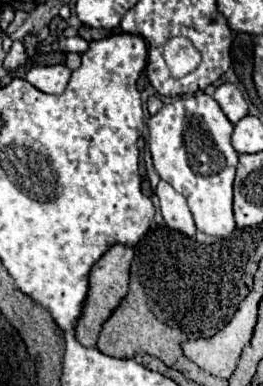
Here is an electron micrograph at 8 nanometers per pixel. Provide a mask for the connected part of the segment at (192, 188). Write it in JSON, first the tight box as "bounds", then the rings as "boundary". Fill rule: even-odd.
{"bounds":[148,92,238,237],"boundary":[[[204,92],[182,95],[150,117],[148,131],[148,147],[156,173],[188,199],[198,231],[228,237],[236,229],[232,217],[232,183],[238,153],[230,143],[234,125],[224,117],[220,105]]]}

